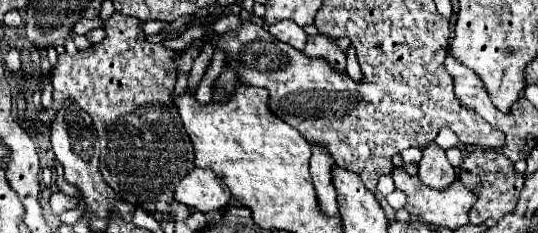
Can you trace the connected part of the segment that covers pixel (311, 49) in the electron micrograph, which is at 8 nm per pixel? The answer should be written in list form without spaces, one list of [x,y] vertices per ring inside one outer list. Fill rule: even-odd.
[[[316,35],[316,37],[308,37],[304,55],[308,55],[310,59],[324,59],[328,63],[332,63],[332,67],[338,73],[346,71],[346,55],[332,43],[330,37],[326,35]]]

